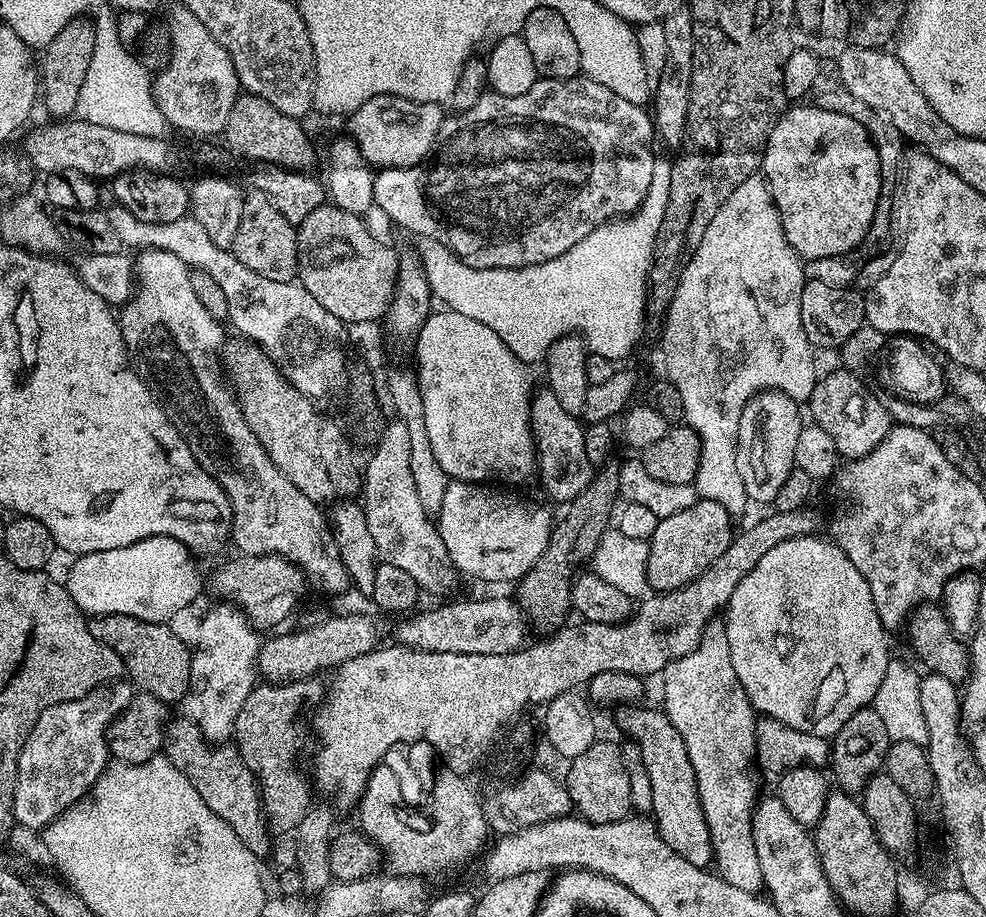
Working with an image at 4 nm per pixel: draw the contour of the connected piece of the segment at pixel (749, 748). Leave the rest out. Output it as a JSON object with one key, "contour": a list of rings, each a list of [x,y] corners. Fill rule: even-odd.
{"contour":[[[718,618],[712,620],[704,628],[698,646],[688,655],[683,655],[682,658],[666,665],[662,679],[664,679],[662,711],[670,718],[678,734],[682,734],[682,742],[686,742],[688,761],[690,766],[694,766],[694,774],[698,782],[698,802],[702,802],[702,814],[710,830],[715,871],[726,882],[730,882],[730,886],[738,886],[738,890],[759,893],[764,888],[764,875],[762,866],[758,864],[758,854],[752,837],[752,810],[758,803],[756,780],[752,777],[752,766],[754,768],[756,759],[758,713],[748,701],[742,682],[738,682],[738,674],[734,674],[734,662],[730,657],[725,623]]]}

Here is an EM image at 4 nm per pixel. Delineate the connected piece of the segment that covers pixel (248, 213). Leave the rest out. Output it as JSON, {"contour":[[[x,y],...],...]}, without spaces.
{"contour":[[[249,191],[244,198],[242,219],[238,232],[234,237],[231,251],[242,262],[242,266],[250,266],[262,278],[271,278],[274,282],[293,282],[298,276],[298,242],[296,228],[282,218],[278,206],[266,198],[266,194]]]}

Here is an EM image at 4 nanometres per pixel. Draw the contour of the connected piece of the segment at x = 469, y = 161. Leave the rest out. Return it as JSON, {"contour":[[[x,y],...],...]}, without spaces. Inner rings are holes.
{"contour":[[[581,74],[569,80],[537,79],[530,90],[517,97],[506,97],[489,90],[482,98],[478,98],[475,106],[470,106],[468,112],[457,112],[445,119],[440,128],[438,141],[438,156],[440,165],[437,168],[417,166],[414,168],[381,168],[375,173],[373,182],[373,198],[375,207],[381,208],[394,223],[408,232],[420,236],[424,240],[433,240],[446,246],[462,262],[475,268],[525,268],[542,262],[550,262],[570,246],[574,246],[593,228],[608,223],[613,217],[620,218],[631,214],[639,208],[650,189],[651,179],[654,178],[655,164],[658,153],[652,149],[654,140],[654,120],[651,115],[644,113],[645,109],[634,102],[626,102],[622,94],[614,94],[602,82],[594,82],[586,74]]]}

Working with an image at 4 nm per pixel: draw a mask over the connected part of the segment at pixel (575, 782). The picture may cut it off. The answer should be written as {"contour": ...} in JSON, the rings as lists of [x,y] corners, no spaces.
{"contour":[[[597,739],[581,747],[568,768],[566,787],[572,799],[573,809],[592,824],[618,822],[633,811],[630,796],[629,775],[623,766],[621,749],[610,741]]]}

